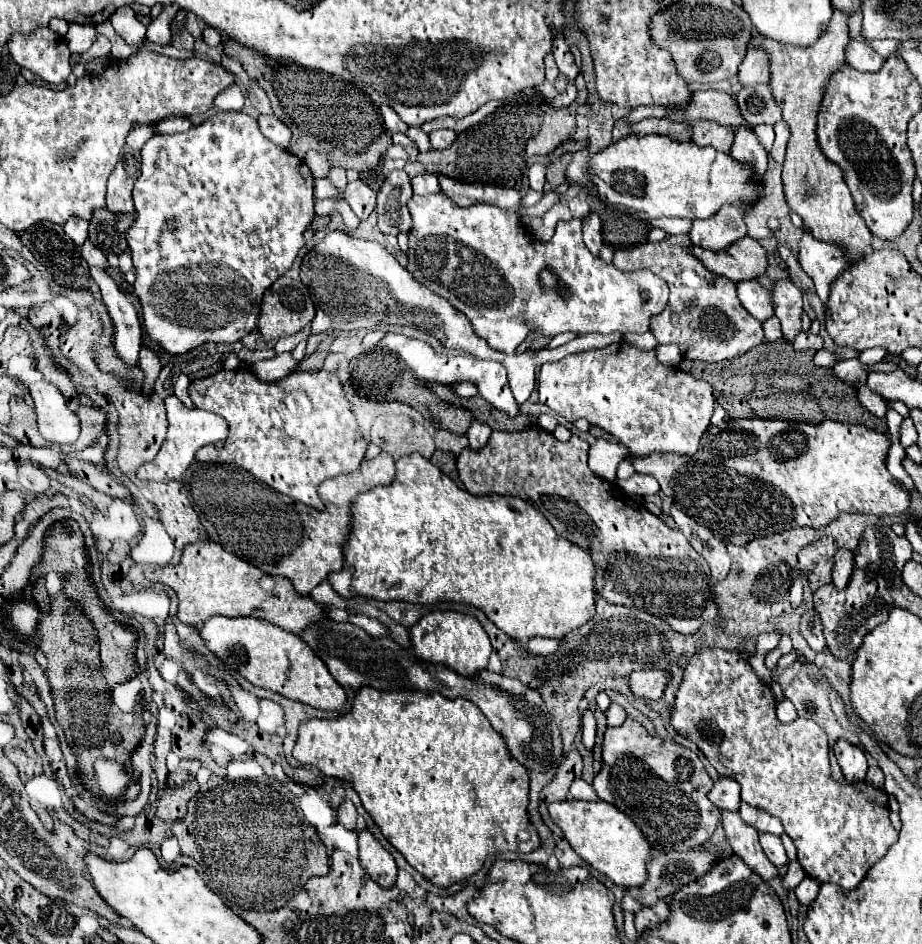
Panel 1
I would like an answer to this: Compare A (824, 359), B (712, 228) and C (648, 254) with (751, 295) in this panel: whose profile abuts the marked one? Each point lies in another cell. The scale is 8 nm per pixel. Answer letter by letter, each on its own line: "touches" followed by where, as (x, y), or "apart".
A: apart
B: apart
C: touches (745, 308)

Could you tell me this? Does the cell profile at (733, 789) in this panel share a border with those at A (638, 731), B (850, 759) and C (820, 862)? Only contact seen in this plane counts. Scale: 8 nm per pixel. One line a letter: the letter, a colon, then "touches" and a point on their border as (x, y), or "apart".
A: touches (711, 800)
B: apart
C: touches (736, 781)

